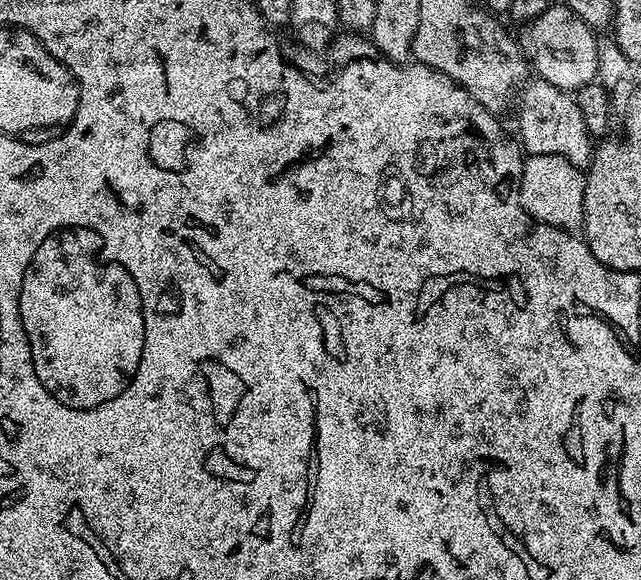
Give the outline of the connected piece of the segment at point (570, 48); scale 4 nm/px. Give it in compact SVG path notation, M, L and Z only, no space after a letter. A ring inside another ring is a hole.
M555 4L540 17L531 21L530 34L520 34L518 43L531 71L537 72L552 90L569 94L579 88L587 88L597 79L598 46L597 33L580 16L563 4Z

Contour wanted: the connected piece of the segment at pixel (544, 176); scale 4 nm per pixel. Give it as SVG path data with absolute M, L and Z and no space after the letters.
M528 156L520 175L518 203L533 220L555 228L576 230L584 222L585 173L561 156Z

